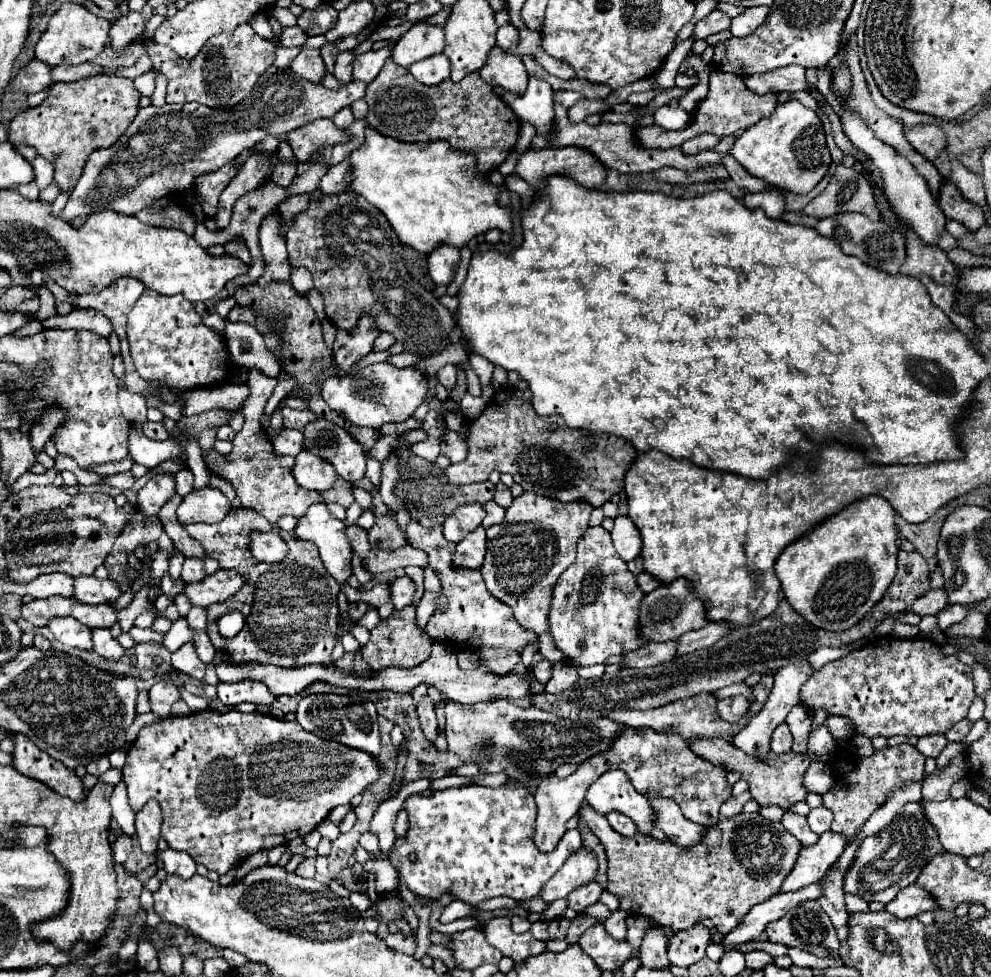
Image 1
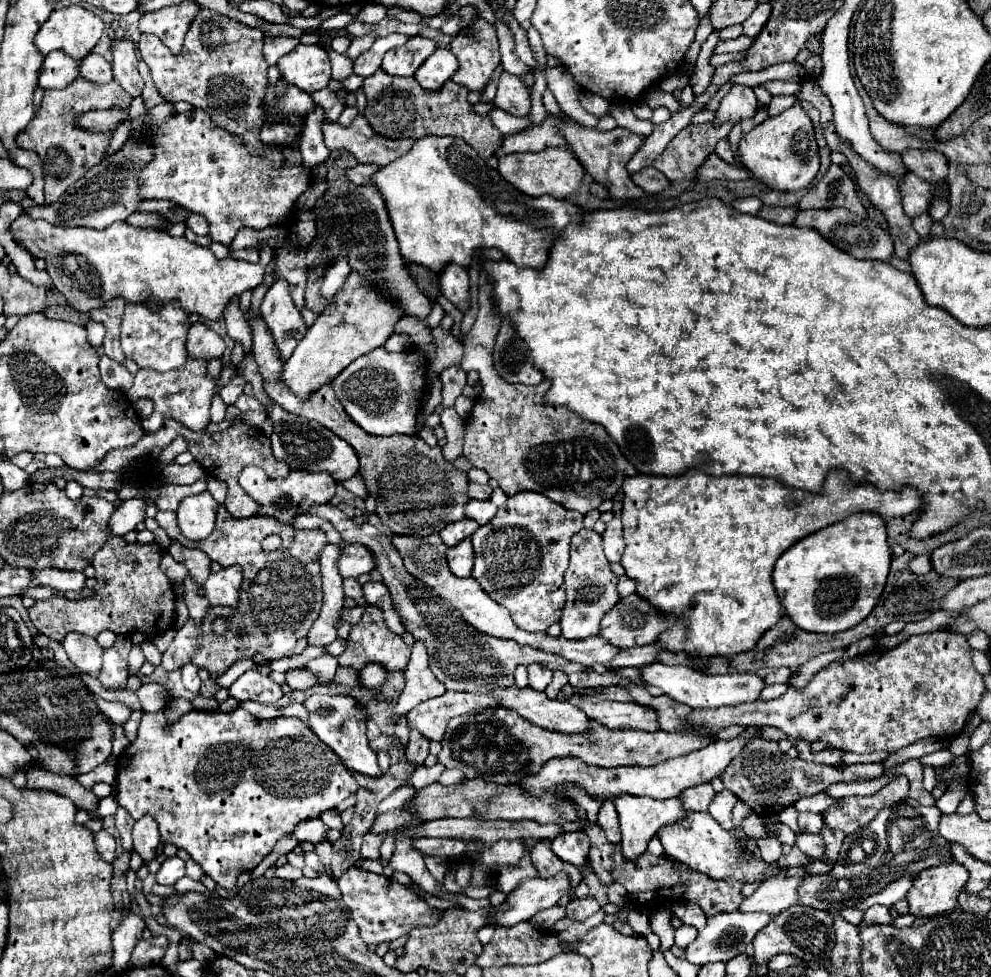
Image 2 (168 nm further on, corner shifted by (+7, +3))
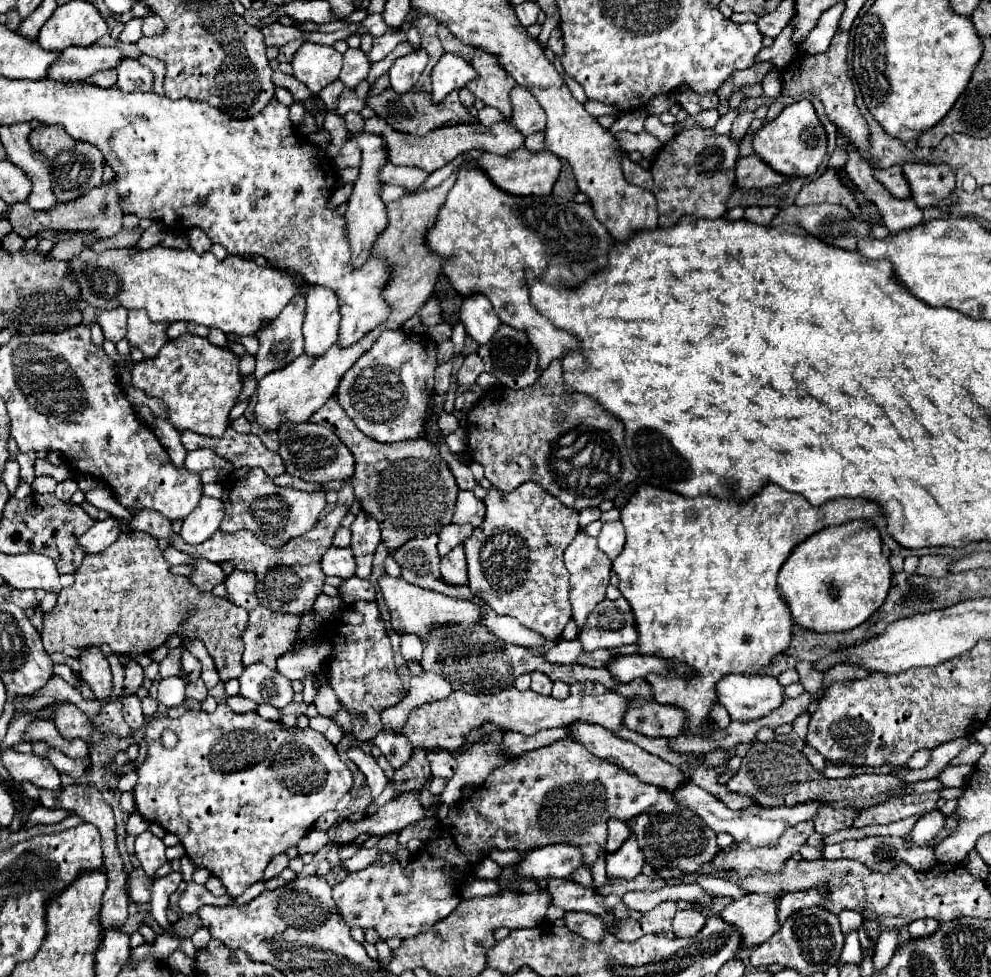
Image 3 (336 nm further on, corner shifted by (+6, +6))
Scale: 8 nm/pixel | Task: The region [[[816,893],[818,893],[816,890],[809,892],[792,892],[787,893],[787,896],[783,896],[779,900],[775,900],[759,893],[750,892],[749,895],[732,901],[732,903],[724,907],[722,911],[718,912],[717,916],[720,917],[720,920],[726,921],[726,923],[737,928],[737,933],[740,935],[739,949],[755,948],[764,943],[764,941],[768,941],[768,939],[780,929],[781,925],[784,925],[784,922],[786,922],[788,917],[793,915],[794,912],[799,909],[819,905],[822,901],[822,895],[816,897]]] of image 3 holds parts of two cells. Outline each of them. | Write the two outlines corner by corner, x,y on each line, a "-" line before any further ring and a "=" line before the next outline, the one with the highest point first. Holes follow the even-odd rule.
816,890
809,892
792,892
787,893
787,896
781,897
776,912
777,924
780,924
780,926
784,925
788,917
799,909
819,905
822,901
822,895
816,897
816,893
818,893
=
750,892
741,899
732,901
717,913
720,920
737,928
741,950
755,948
768,941
778,929
776,912
779,900

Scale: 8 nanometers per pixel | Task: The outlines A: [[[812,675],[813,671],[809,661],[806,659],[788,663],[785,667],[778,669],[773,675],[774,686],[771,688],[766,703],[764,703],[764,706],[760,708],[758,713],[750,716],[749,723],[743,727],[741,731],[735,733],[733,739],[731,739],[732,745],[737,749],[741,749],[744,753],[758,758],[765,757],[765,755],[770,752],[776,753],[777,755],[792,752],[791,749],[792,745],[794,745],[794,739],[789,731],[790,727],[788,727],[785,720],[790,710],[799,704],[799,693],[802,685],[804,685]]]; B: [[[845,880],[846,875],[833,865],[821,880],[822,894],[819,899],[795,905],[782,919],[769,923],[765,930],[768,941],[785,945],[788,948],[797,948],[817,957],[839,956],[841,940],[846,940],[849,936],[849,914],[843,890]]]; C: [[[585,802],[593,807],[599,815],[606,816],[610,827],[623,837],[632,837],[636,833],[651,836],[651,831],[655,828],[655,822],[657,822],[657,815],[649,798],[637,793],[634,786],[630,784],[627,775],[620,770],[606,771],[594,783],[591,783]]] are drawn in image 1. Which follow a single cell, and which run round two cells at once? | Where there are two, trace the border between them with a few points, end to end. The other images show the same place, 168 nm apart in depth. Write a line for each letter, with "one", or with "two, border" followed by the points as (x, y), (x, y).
A: two, border (784, 722), (771, 734), (769, 739), (771, 751)
B: two, border (817, 899), (818, 905), (829, 918), (840, 940)
C: two, border (605, 815), (611, 810), (618, 810), (632, 821), (637, 832)

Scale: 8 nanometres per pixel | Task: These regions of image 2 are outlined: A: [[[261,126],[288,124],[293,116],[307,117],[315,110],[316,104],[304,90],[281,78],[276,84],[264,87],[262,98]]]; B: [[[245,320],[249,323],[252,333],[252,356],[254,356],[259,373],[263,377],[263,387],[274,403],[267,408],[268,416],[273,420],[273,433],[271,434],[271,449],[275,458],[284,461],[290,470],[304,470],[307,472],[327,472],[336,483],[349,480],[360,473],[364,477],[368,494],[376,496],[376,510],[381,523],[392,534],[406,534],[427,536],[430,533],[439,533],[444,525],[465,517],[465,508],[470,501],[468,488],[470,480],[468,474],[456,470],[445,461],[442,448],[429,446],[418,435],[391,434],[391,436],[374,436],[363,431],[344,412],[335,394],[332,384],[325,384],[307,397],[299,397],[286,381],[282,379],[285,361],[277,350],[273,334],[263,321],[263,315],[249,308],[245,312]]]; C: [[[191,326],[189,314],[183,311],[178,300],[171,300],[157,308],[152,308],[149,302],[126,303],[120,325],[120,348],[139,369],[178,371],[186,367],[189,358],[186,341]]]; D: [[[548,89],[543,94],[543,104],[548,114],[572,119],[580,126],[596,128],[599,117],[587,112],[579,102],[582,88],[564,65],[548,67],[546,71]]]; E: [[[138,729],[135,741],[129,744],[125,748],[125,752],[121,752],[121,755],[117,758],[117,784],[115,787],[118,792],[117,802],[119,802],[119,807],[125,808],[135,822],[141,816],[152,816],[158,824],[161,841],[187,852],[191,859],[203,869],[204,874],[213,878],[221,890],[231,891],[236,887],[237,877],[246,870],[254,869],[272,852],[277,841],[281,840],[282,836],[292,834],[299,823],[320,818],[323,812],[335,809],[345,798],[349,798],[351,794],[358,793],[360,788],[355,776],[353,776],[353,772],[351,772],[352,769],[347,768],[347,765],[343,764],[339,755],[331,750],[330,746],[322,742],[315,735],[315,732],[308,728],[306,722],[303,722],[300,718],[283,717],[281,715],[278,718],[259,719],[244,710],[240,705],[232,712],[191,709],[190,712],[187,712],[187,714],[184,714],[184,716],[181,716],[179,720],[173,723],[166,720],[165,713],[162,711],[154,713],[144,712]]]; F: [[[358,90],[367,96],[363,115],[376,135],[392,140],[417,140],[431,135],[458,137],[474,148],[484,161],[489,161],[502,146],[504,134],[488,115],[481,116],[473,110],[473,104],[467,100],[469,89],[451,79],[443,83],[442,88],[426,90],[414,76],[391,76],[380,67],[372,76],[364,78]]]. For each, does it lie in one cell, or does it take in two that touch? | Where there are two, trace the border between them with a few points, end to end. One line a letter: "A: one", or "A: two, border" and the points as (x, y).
A: one
B: two, border (274, 403), (306, 421), (318, 422), (344, 439), (355, 452), (360, 472)
C: one
D: two, border (547, 89), (558, 103), (562, 115)
E: one
F: one

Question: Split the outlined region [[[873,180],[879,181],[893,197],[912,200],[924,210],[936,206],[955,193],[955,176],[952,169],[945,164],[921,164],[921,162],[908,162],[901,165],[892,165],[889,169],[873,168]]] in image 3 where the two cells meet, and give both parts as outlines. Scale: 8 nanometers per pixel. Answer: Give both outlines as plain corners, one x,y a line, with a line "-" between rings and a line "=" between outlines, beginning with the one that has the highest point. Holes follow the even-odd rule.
908,162
902,165
912,200
924,210
955,193
955,176
945,164
=
892,165
889,169
873,168
873,180
879,181
879,184
886,188
893,197
911,198
901,165

